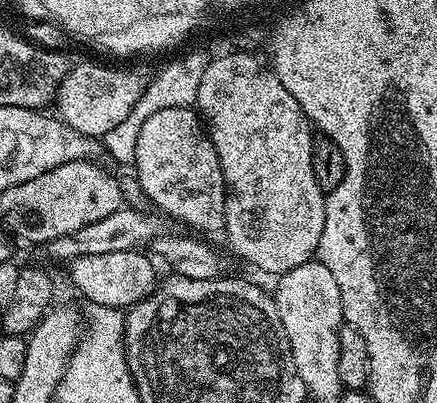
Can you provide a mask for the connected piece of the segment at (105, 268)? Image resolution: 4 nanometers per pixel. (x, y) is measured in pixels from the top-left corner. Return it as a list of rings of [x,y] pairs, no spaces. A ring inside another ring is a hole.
[[[129,249],[111,251],[108,255],[80,255],[68,262],[70,281],[92,304],[125,311],[143,301],[158,286],[160,274],[144,254],[137,249]]]

